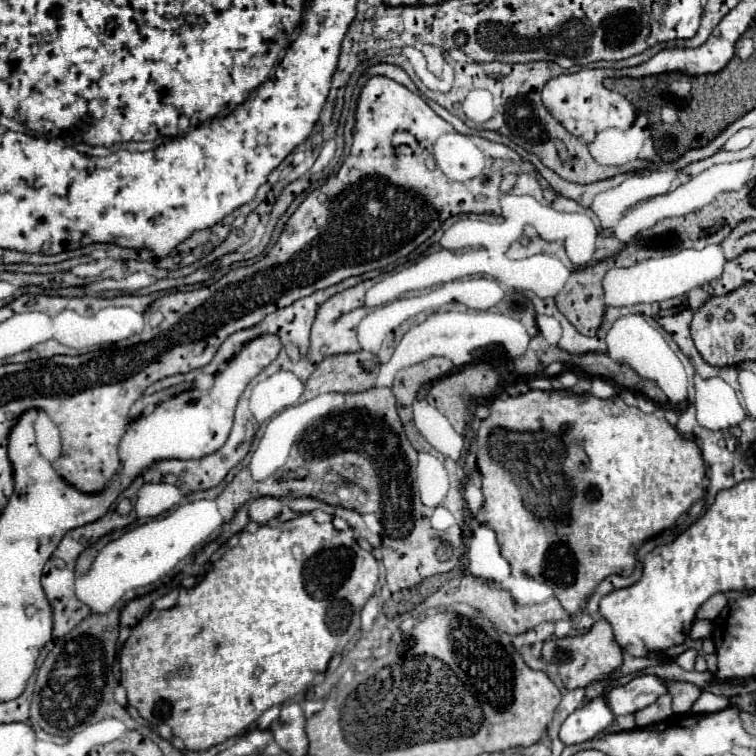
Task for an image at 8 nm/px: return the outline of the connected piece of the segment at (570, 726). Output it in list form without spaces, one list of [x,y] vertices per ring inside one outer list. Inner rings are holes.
[[[601,695],[579,707],[575,713],[571,713],[563,723],[559,737],[565,745],[583,743],[587,739],[593,739],[603,729],[607,729],[613,719],[615,715],[609,711],[605,697]]]

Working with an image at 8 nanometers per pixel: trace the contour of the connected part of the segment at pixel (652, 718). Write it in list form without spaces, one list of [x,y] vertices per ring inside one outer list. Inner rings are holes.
[[[671,693],[661,695],[655,703],[647,705],[643,711],[635,711],[635,721],[637,727],[647,727],[647,725],[655,725],[659,721],[665,721],[667,717],[671,717]]]

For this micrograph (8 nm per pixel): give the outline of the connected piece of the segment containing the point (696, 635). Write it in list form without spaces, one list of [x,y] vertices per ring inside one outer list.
[[[695,619],[695,623],[691,626],[689,636],[693,640],[705,639],[711,637],[713,631],[713,623],[705,621],[705,619]]]

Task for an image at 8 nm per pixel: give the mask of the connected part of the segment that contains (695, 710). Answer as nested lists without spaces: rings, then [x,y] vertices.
[[[703,691],[701,697],[699,697],[699,701],[694,703],[689,713],[697,715],[713,713],[713,711],[719,711],[719,709],[723,709],[727,705],[729,705],[729,701],[725,697],[717,697],[717,695],[709,693],[709,691]]]

